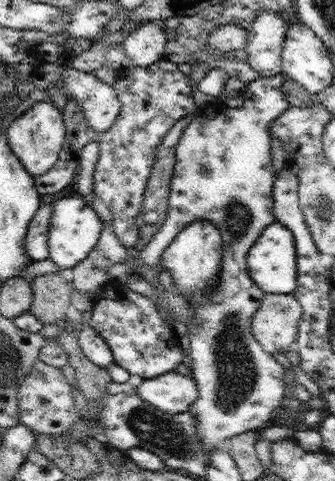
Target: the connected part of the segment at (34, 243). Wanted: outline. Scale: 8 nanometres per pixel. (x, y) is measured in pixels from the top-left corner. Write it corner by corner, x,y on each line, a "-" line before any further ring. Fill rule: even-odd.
54,197
44,198
43,204
33,217
24,238
25,252
31,261
48,259
48,230

